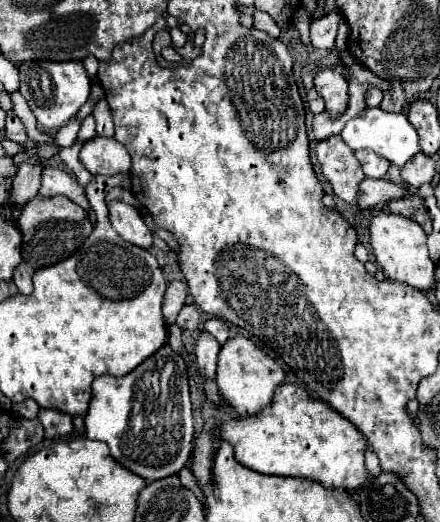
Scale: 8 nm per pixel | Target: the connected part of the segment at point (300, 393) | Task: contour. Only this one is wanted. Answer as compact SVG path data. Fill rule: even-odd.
M285 382L277 388L273 404L259 416L229 420L221 426L221 438L233 444L235 456L247 468L261 474L317 480L325 488L355 490L367 478L363 434L329 404L313 398L303 386Z

